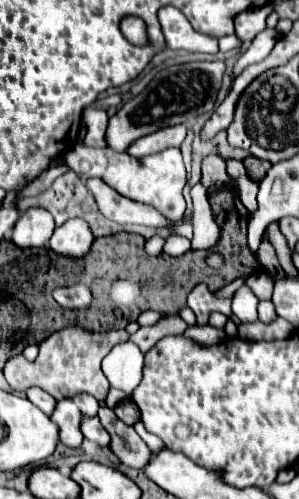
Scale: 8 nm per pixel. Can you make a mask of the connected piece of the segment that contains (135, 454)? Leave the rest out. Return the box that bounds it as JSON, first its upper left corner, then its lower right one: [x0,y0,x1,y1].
[98,404,152,468]

